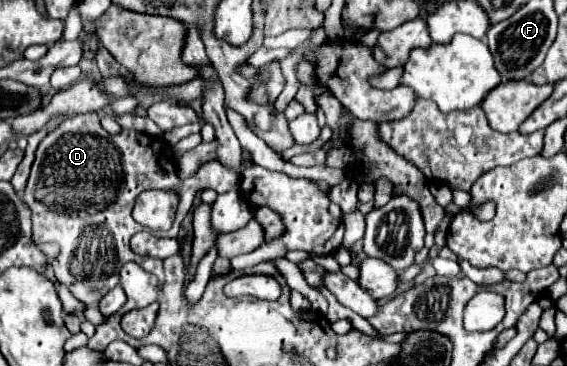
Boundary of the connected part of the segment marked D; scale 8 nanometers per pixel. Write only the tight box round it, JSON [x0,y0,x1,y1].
[24,114,240,304]

